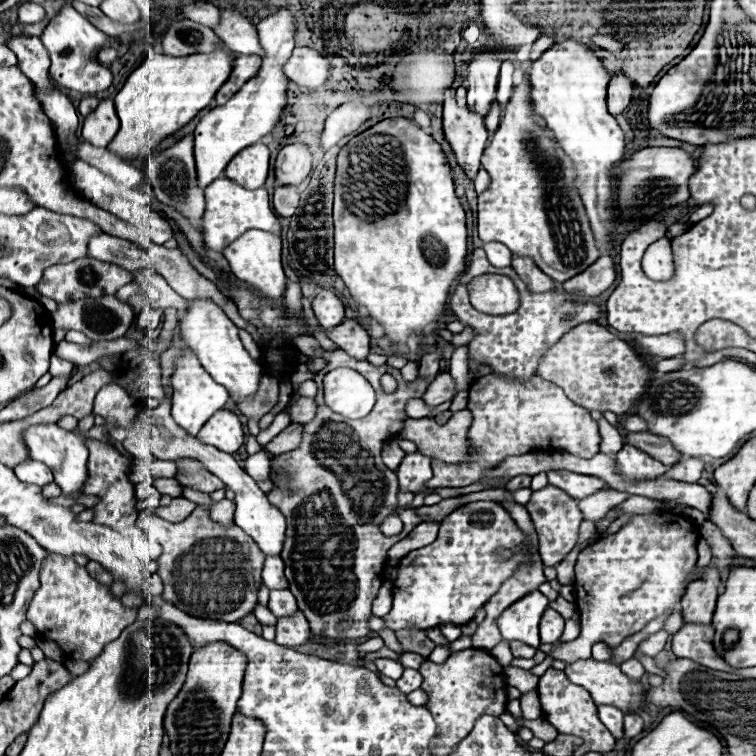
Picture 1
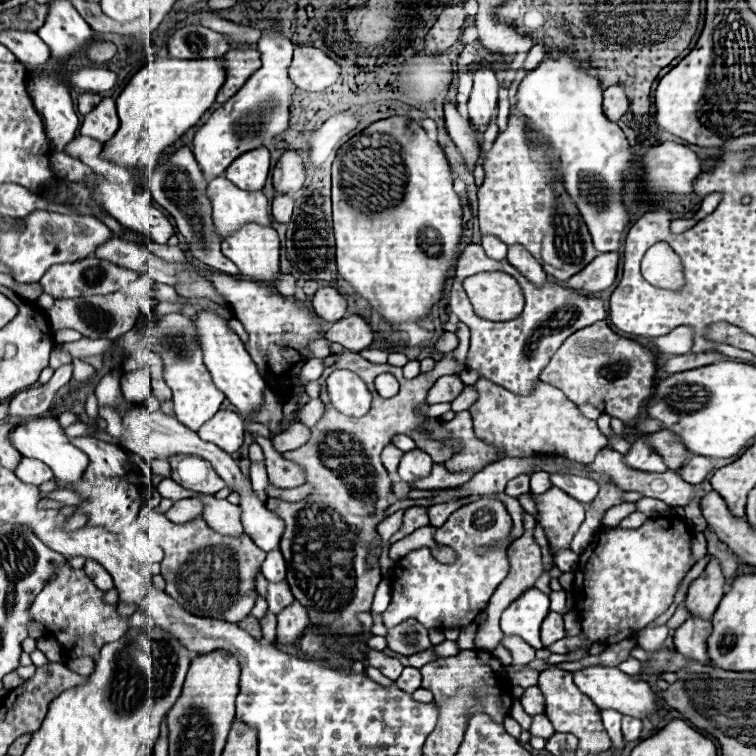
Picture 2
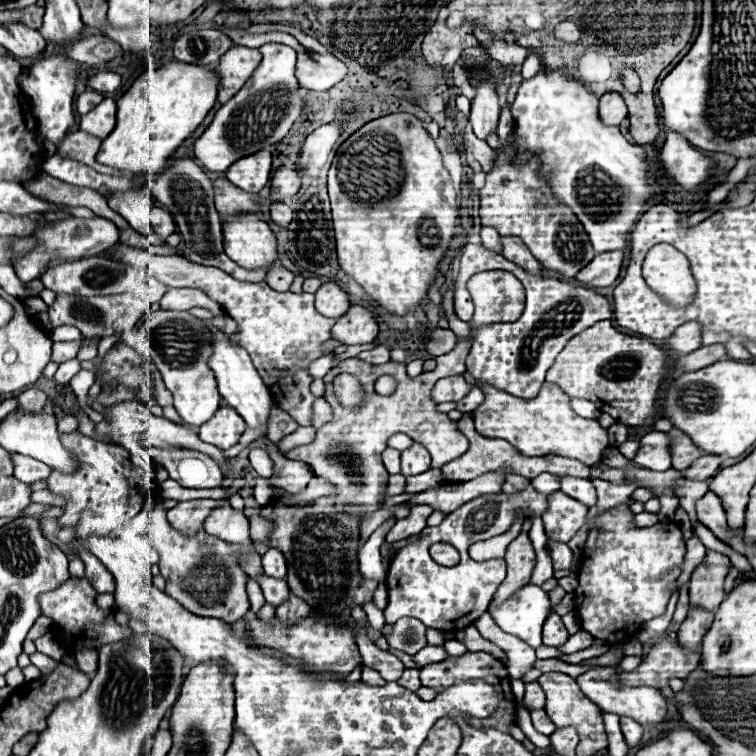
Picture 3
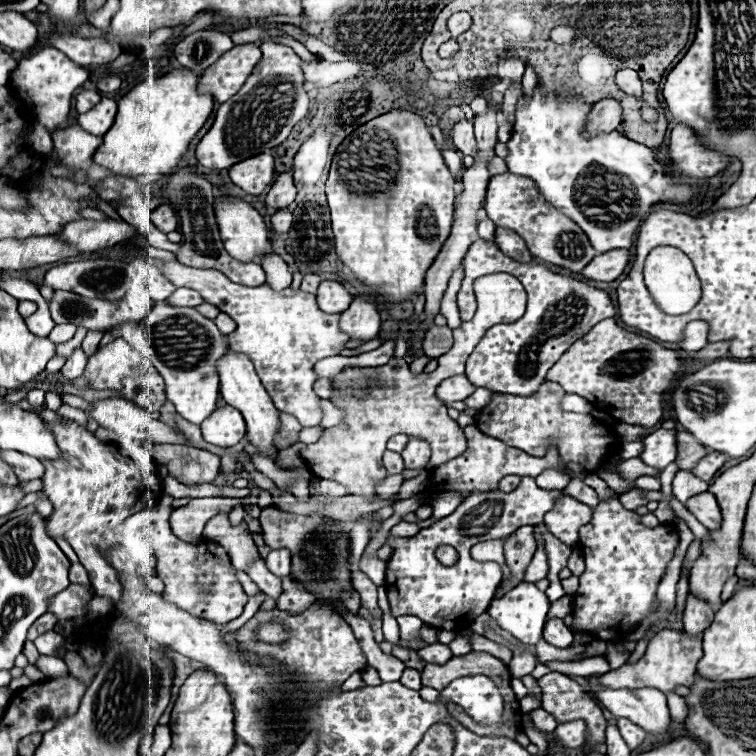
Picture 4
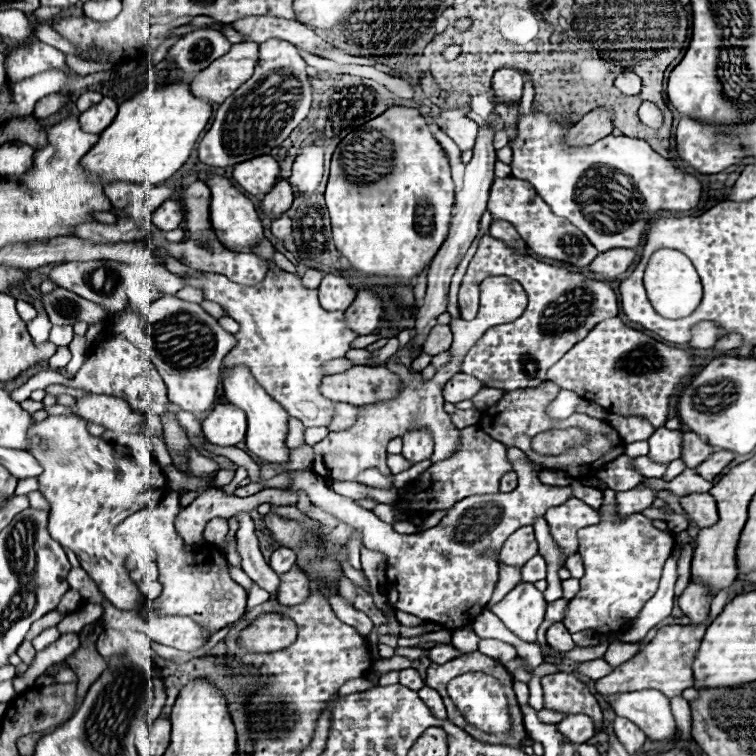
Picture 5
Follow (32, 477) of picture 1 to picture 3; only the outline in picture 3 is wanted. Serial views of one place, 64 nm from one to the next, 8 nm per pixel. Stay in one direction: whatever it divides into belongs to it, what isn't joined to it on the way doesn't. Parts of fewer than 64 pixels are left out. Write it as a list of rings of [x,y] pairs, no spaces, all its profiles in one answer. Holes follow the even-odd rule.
[[[12,452],[12,462],[14,462],[14,476],[24,484],[46,480],[50,474],[50,468],[44,462],[32,460],[30,456],[20,456]]]

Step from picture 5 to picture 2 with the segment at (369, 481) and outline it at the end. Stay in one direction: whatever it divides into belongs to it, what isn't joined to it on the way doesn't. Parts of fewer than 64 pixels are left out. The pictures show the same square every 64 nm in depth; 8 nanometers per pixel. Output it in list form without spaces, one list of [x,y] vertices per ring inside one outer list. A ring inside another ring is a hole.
[[[390,473],[389,476],[393,482],[393,493],[397,495],[398,500],[402,501],[407,499],[408,493],[411,490],[410,486],[403,482],[397,473]]]

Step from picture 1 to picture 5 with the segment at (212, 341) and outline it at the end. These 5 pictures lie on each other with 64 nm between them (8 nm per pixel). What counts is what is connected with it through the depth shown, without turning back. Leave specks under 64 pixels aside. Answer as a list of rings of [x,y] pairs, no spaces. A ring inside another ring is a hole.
[[[234,366],[228,376],[222,380],[228,402],[242,408],[248,416],[248,432],[246,432],[246,448],[258,456],[264,464],[286,464],[290,460],[290,450],[284,444],[284,436],[288,436],[288,420],[290,416],[280,408],[280,404],[268,396],[258,382],[252,378],[246,366]]]

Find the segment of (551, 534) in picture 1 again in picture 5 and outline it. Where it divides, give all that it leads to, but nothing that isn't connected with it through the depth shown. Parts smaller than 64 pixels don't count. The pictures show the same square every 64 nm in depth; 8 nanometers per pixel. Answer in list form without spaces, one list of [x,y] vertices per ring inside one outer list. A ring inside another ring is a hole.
[[[570,498],[568,502],[550,508],[544,514],[546,522],[548,522],[548,530],[552,534],[552,540],[556,542],[556,546],[562,550],[562,554],[574,556],[578,552],[578,540],[576,540],[576,532],[584,526],[592,526],[600,522],[600,514],[598,510],[590,508],[588,504],[584,504],[582,500]]]

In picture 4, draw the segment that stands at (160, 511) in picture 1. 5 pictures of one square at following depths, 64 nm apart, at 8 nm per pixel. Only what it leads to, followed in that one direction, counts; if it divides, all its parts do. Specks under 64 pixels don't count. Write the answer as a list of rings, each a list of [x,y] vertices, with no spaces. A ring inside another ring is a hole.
[[[210,496],[210,498],[194,498],[190,504],[176,508],[170,516],[172,532],[184,542],[198,542],[202,538],[202,530],[212,516],[230,514],[236,506],[252,506],[254,496],[248,498],[226,498],[226,496]]]

